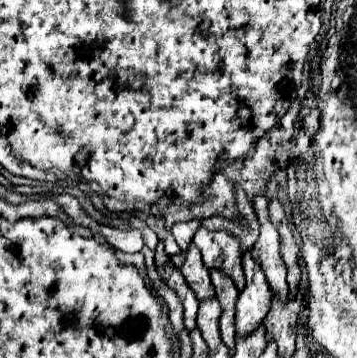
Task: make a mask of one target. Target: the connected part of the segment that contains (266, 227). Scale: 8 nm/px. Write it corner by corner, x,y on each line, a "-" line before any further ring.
257,195
253,199
253,209
259,219
259,239
253,245
251,255
263,267
263,273
267,277
271,291
275,291
281,299
287,299
287,281
285,281
287,271
281,259
281,237
269,221
267,205
269,205
269,199
263,195

